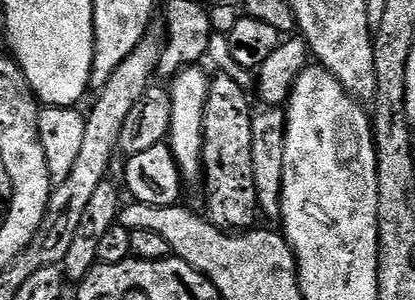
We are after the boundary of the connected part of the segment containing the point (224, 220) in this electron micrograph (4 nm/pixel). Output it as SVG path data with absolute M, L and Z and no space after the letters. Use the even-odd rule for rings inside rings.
M217 72L208 82L208 98L204 112L204 147L202 159L204 171L202 186L208 196L206 216L212 224L229 231L247 231L257 224L258 206L256 204L256 184L254 183L254 131L252 114L254 105L248 102L249 90L244 89L230 75Z

